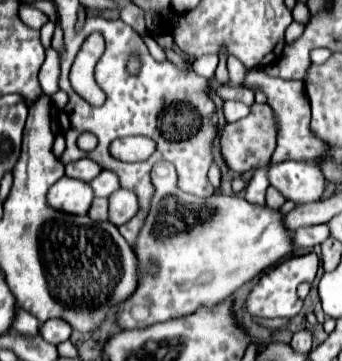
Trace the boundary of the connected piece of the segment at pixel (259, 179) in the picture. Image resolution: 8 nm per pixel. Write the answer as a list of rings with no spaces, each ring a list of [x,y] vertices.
[[[258,168],[252,176],[252,180],[248,182],[246,186],[246,200],[252,202],[252,204],[266,204],[264,202],[264,194],[266,194],[266,188],[268,188],[268,178],[266,178],[266,172],[264,168]]]

